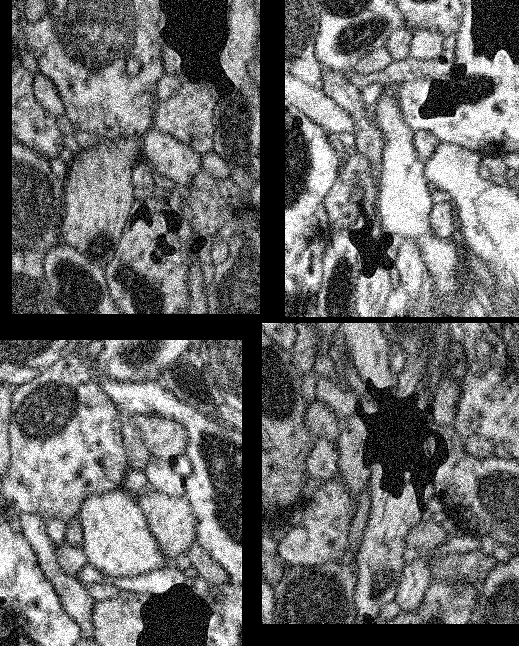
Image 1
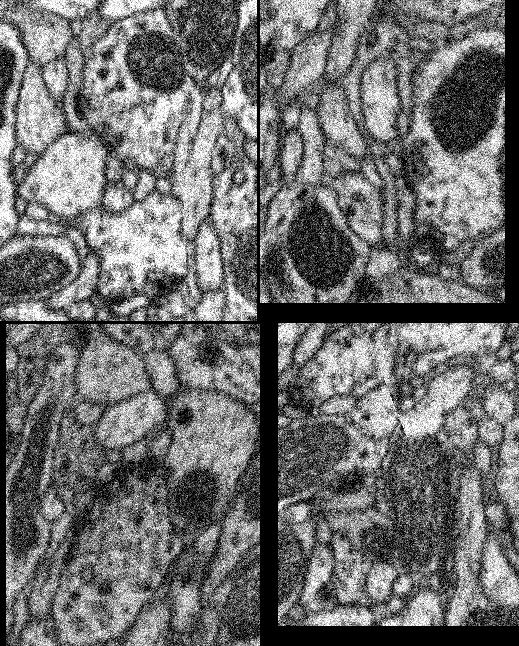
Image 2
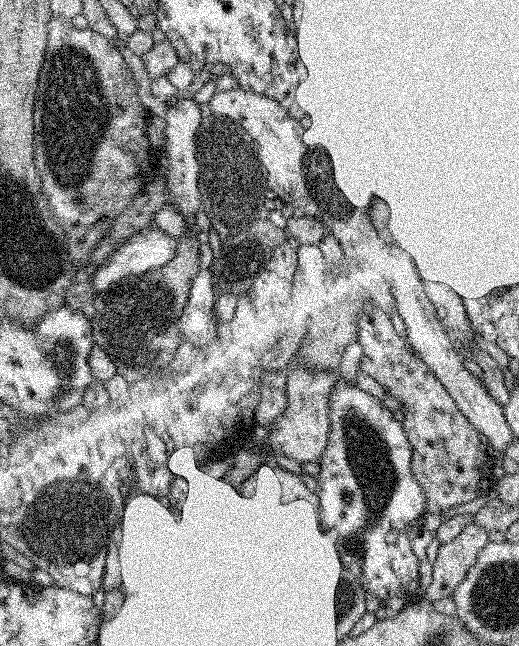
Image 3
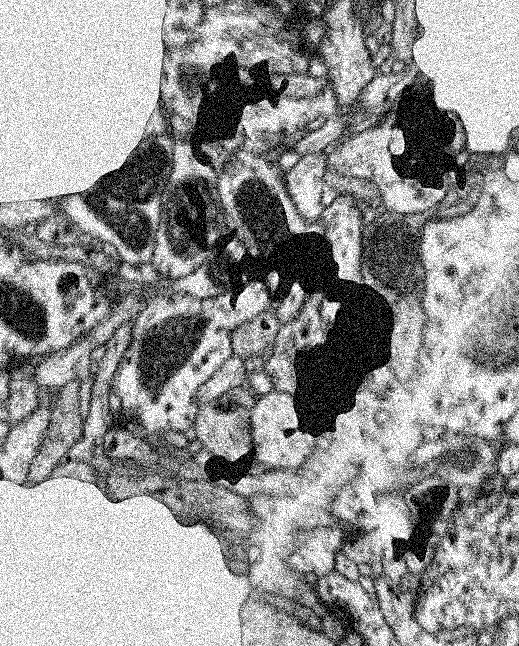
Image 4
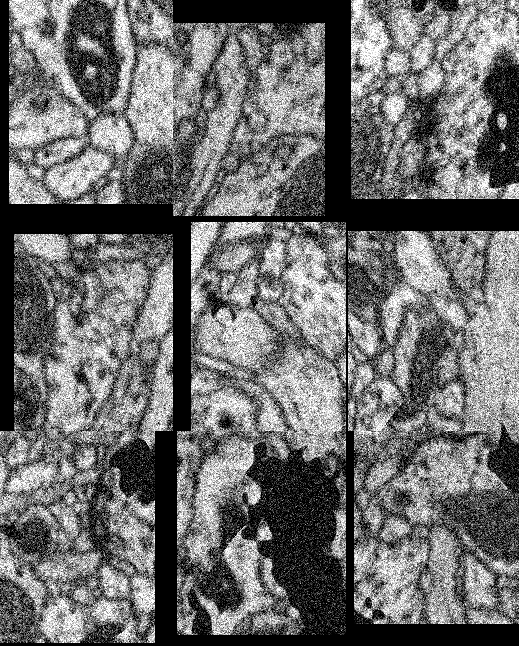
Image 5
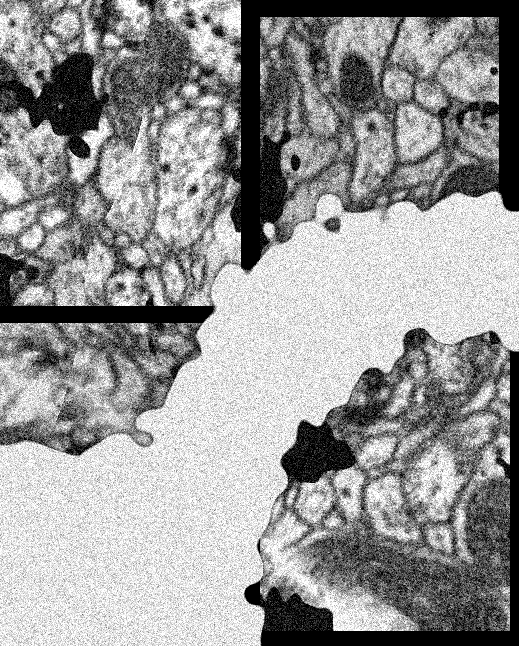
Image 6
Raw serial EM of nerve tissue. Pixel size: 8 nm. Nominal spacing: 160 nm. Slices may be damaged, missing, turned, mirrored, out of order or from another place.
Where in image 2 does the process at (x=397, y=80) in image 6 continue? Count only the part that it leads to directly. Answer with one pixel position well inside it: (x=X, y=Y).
(x=160, y=367)

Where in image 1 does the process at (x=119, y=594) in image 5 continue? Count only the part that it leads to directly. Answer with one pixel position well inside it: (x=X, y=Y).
(x=373, y=290)

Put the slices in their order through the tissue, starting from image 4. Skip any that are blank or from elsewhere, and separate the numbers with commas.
4, 1, 2, 3, 5, 6

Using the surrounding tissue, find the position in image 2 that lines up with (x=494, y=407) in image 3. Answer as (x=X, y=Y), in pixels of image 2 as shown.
(x=332, y=15)

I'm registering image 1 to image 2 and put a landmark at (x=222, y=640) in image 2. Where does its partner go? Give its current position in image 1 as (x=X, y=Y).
(x=305, y=63)

